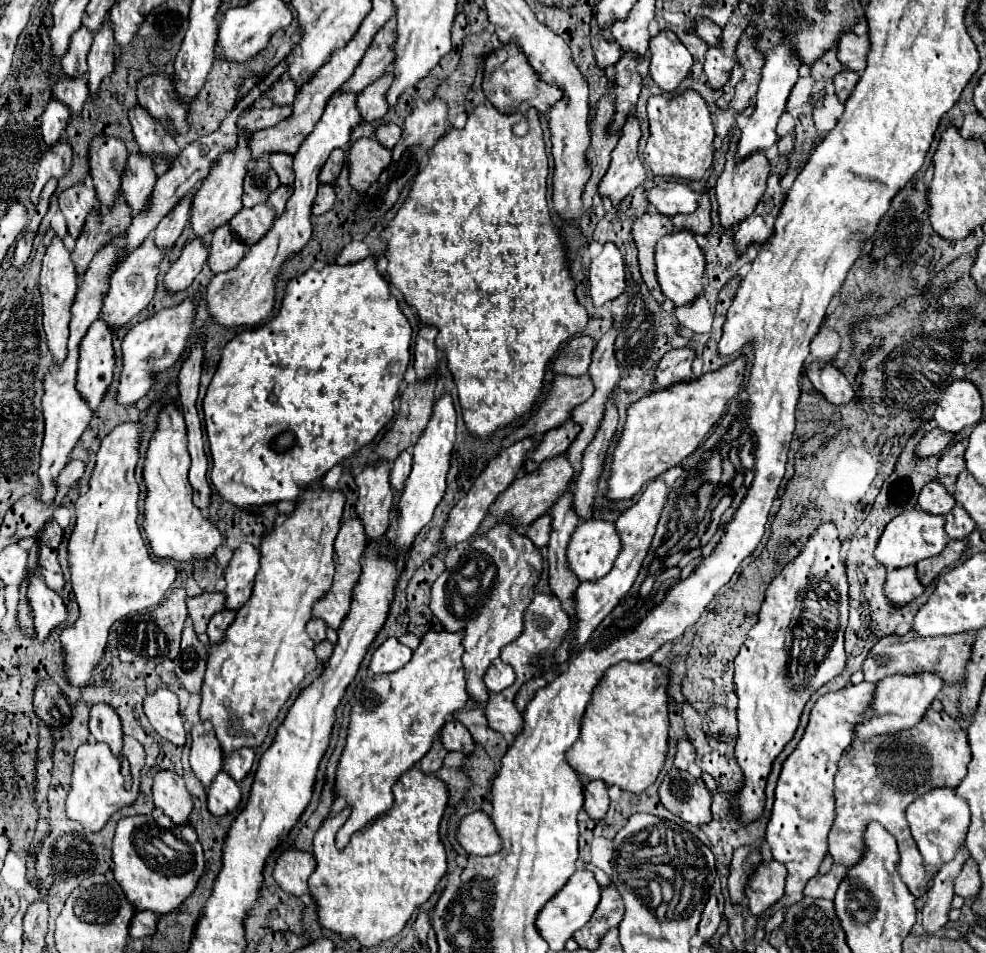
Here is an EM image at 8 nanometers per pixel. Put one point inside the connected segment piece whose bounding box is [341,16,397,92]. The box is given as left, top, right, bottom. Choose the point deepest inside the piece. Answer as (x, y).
(377, 60)

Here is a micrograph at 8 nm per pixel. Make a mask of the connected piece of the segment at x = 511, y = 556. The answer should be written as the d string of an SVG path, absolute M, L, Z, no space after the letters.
M497 522L487 534L475 538L461 554L457 566L443 572L431 586L429 608L435 618L445 630L451 630L453 626L453 630L463 632L467 692L481 708L485 708L485 702L489 700L483 674L491 662L499 658L501 648L521 634L523 610L533 600L541 570L541 554L533 542L509 526L509 522Z

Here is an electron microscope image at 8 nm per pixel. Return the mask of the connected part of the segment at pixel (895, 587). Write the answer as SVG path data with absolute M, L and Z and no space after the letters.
M905 566L901 570L889 570L887 572L887 582L885 582L885 594L889 600L897 606L903 606L911 602L913 598L921 596L925 586L921 586L917 578L917 568L915 566Z

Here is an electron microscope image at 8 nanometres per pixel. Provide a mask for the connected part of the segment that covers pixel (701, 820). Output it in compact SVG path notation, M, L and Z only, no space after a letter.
M669 770L659 788L661 804L675 816L701 826L711 820L711 794L701 778L693 778L685 770Z

